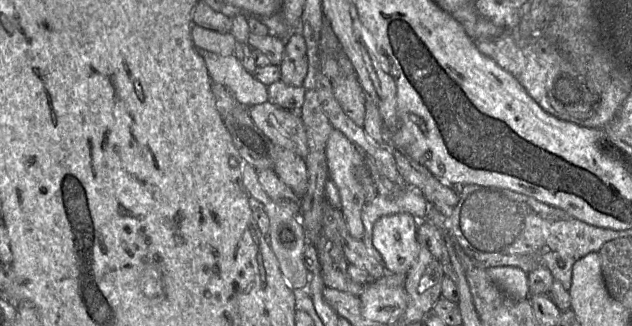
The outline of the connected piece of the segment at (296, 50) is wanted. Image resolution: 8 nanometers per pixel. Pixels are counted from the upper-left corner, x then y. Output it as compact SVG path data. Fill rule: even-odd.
M295 32L285 40L284 58L279 65L281 81L299 87L303 85L308 71L307 46L304 36Z

